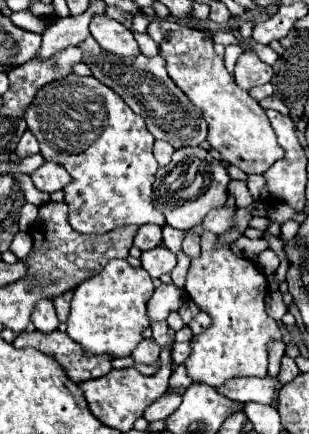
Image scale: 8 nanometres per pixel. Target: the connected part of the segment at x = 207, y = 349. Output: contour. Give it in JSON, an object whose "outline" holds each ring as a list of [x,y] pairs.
{"outline":[[[204,232],[200,238],[202,256],[190,264],[186,292],[200,306],[200,310],[212,316],[212,326],[190,340],[192,352],[184,360],[186,372],[194,382],[200,380],[214,388],[220,388],[230,378],[262,378],[268,374],[266,344],[280,338],[276,320],[272,320],[264,308],[268,292],[266,276],[248,258],[234,256],[230,246],[216,246],[216,234]]]}

